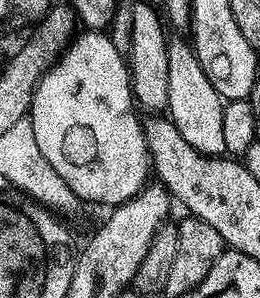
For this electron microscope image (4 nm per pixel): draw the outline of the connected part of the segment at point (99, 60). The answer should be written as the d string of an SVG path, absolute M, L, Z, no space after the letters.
M87 29L86 34L79 33L66 46L61 53L57 55L56 61L51 65L50 69L42 75L38 83L34 85L34 95L30 101L30 109L28 111L28 125L32 136L36 142L36 148L40 152L40 156L44 156L44 160L48 162L56 172L56 176L60 176L60 180L64 180L64 184L69 190L74 192L78 199L83 203L95 202L98 206L106 206L105 208L113 208L124 204L132 196L139 193L148 180L148 155L145 150L145 137L142 135L141 125L136 124L135 118L132 116L136 111L136 103L134 94L130 90L130 67L122 59L121 53L117 52L110 40L109 33L99 32L97 30Z

